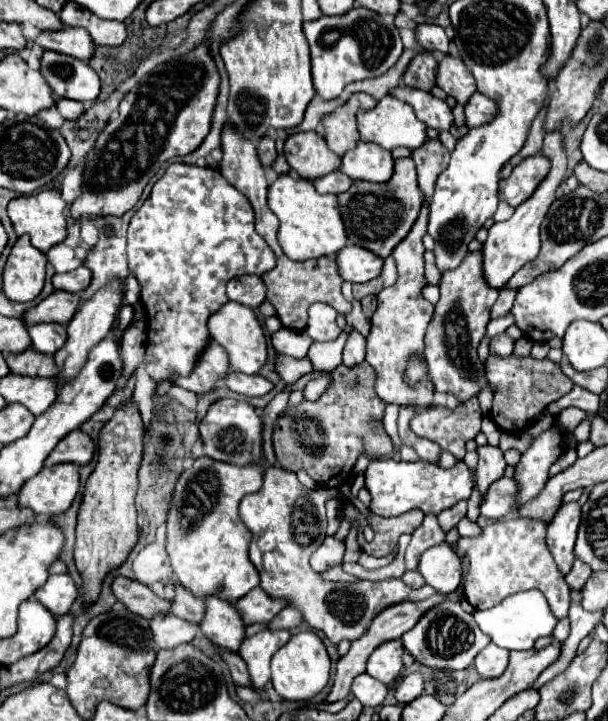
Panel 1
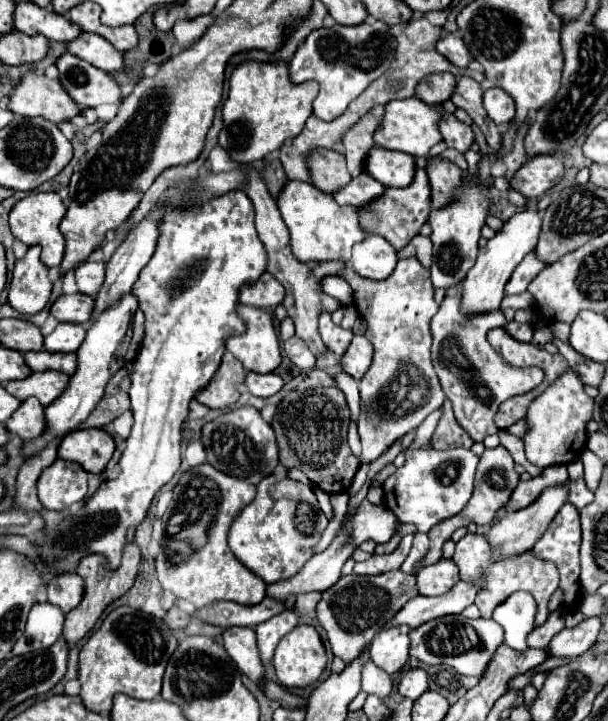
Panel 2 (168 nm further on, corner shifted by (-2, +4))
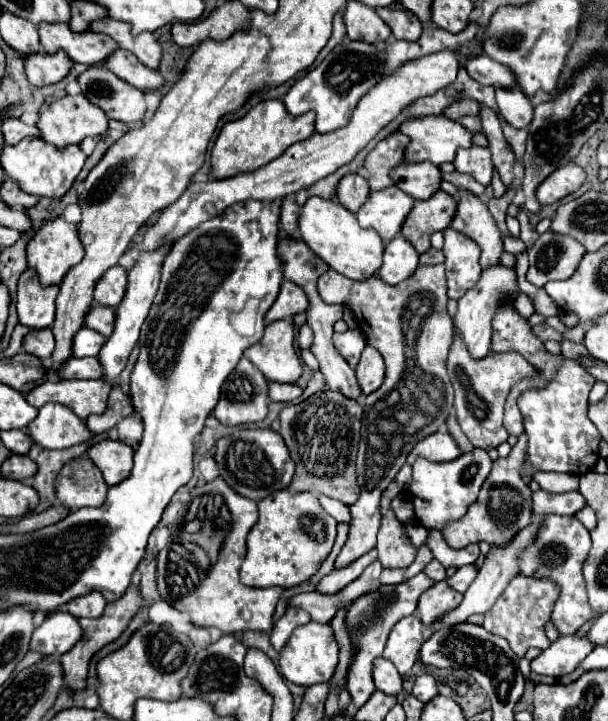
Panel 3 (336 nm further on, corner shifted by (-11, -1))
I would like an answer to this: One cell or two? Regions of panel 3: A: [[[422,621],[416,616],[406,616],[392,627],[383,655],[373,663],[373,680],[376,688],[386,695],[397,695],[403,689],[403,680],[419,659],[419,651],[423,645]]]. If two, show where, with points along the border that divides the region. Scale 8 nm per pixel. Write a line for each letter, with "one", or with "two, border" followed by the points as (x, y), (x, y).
A: two, border (382, 656), (389, 659), (397, 670), (405, 676)

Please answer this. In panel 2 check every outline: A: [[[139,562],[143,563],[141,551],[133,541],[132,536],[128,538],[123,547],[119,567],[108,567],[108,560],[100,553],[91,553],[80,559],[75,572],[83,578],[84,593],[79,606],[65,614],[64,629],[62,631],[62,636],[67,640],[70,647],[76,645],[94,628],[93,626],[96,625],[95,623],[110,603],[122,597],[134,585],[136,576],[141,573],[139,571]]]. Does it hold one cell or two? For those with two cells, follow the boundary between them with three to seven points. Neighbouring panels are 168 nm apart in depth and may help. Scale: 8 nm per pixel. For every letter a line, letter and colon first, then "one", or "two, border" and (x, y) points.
A: one

